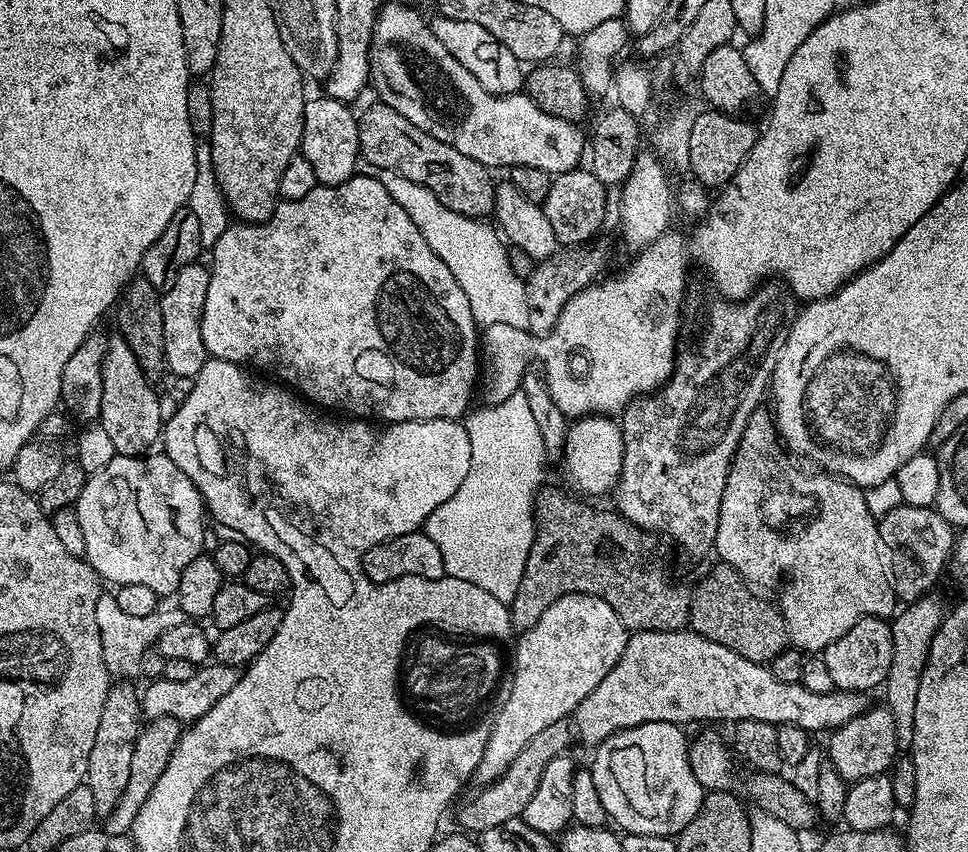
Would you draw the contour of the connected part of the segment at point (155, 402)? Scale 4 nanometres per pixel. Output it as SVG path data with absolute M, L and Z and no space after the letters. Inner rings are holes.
M113 336L108 340L106 358L102 362L102 410L98 424L114 442L116 455L142 456L162 436L160 400L156 397L155 390L148 385L149 377L142 370L138 358L134 358L123 336Z

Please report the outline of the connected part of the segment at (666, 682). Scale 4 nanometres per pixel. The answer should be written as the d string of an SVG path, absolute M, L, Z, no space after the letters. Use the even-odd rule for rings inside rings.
M691 630L633 632L622 658L576 708L574 721L577 734L589 746L646 722L689 726L695 720L758 720L777 726L796 724L816 734L823 728L838 729L868 711L866 697L864 692L845 690L815 693L802 683L782 682L774 678L771 667L750 662Z

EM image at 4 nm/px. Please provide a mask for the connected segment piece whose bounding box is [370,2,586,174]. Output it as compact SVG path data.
M385 3L376 14L376 25L372 31L372 51L370 53L372 75L371 87L376 87L379 103L390 106L402 114L402 118L410 118L418 130L426 130L438 142L446 142L446 146L454 146L466 158L474 158L474 162L483 164L489 170L505 168L537 168L549 174L569 172L572 168L581 167L586 156L586 132L580 129L579 123L562 118L554 118L554 114L546 114L527 94L515 96L491 96L470 74L470 70L462 67L462 62L442 46L442 42L432 33L429 21L423 20L416 12L408 12L402 4Z

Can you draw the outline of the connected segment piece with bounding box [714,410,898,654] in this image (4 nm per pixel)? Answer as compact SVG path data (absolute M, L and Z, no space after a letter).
M764 410L755 411L749 421L746 422L744 433L740 439L740 446L736 450L736 458L732 461L731 470L728 471L728 481L724 487L722 506L718 514L718 534L716 535L714 551L720 555L719 559L723 563L731 566L737 574L744 577L749 585L755 586L757 589L776 588L779 584L784 584L782 596L780 600L778 599L778 607L784 615L791 647L805 654L820 654L838 638L842 638L842 634L846 634L846 630L850 630L850 626L854 626L864 616L891 617L897 611L898 597L893 581L890 579L890 572L884 569L884 560L880 557L880 552L882 553L880 524L877 517L870 514L870 510L866 506L864 492L856 485L849 484L847 480L837 478L835 475L807 476L806 473L799 472L798 469L791 468L788 464L780 464L780 448L782 449L782 444L778 439L775 419L769 413L767 416Z

